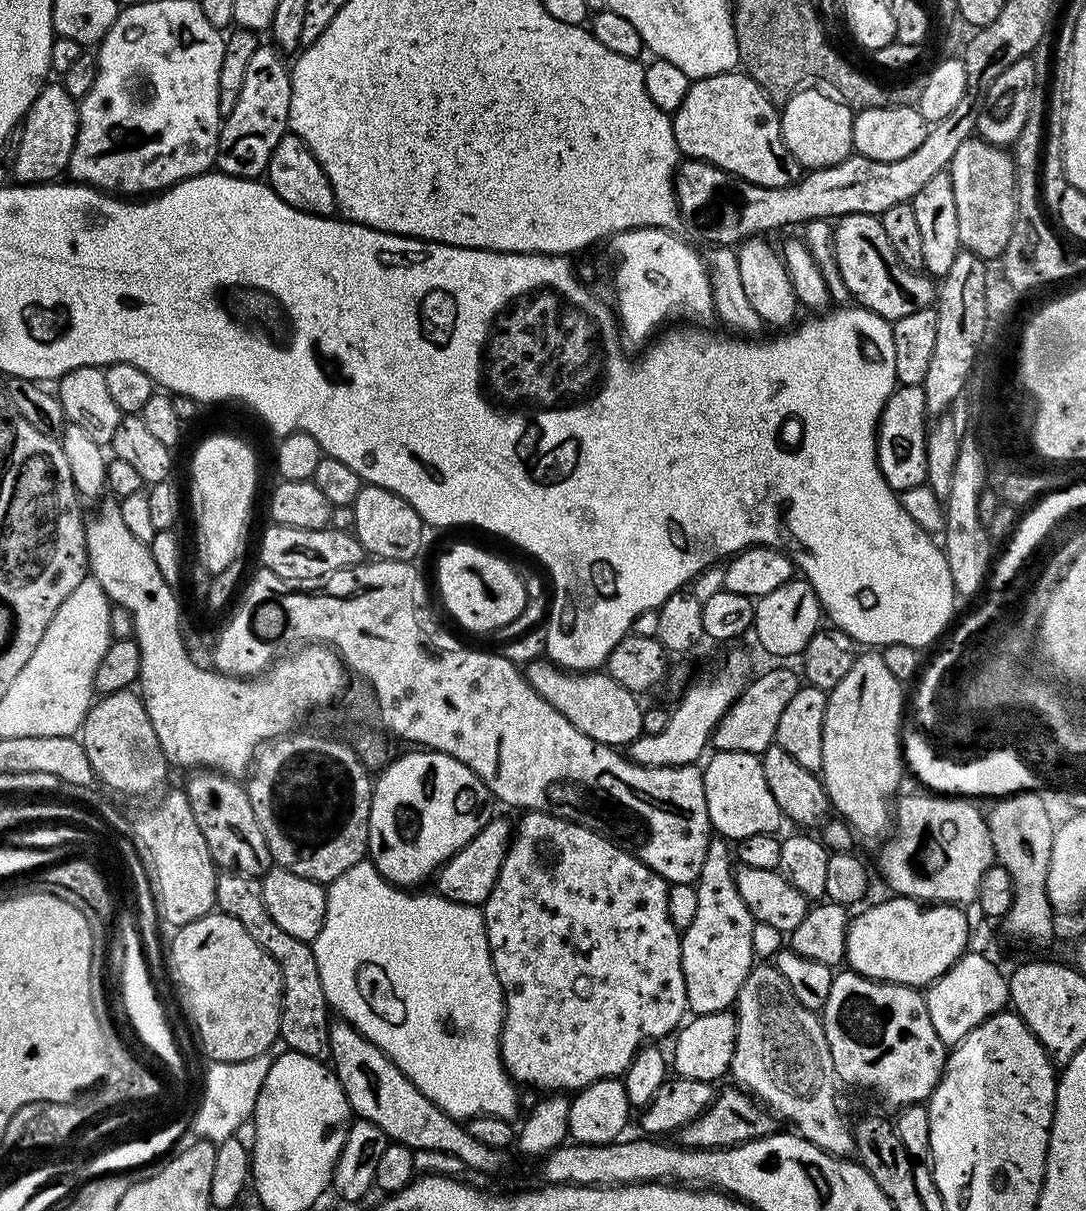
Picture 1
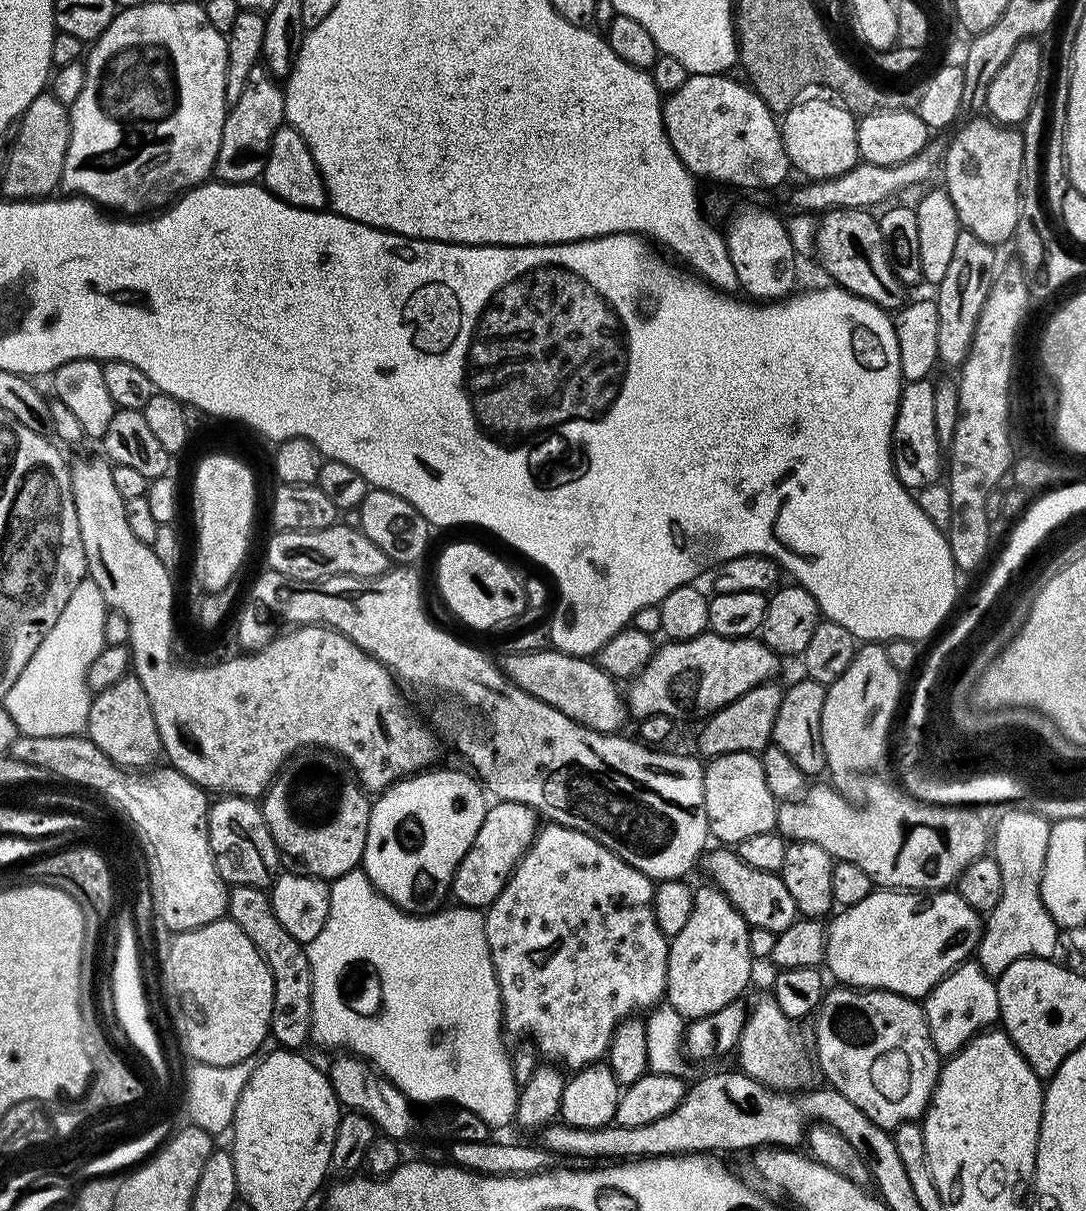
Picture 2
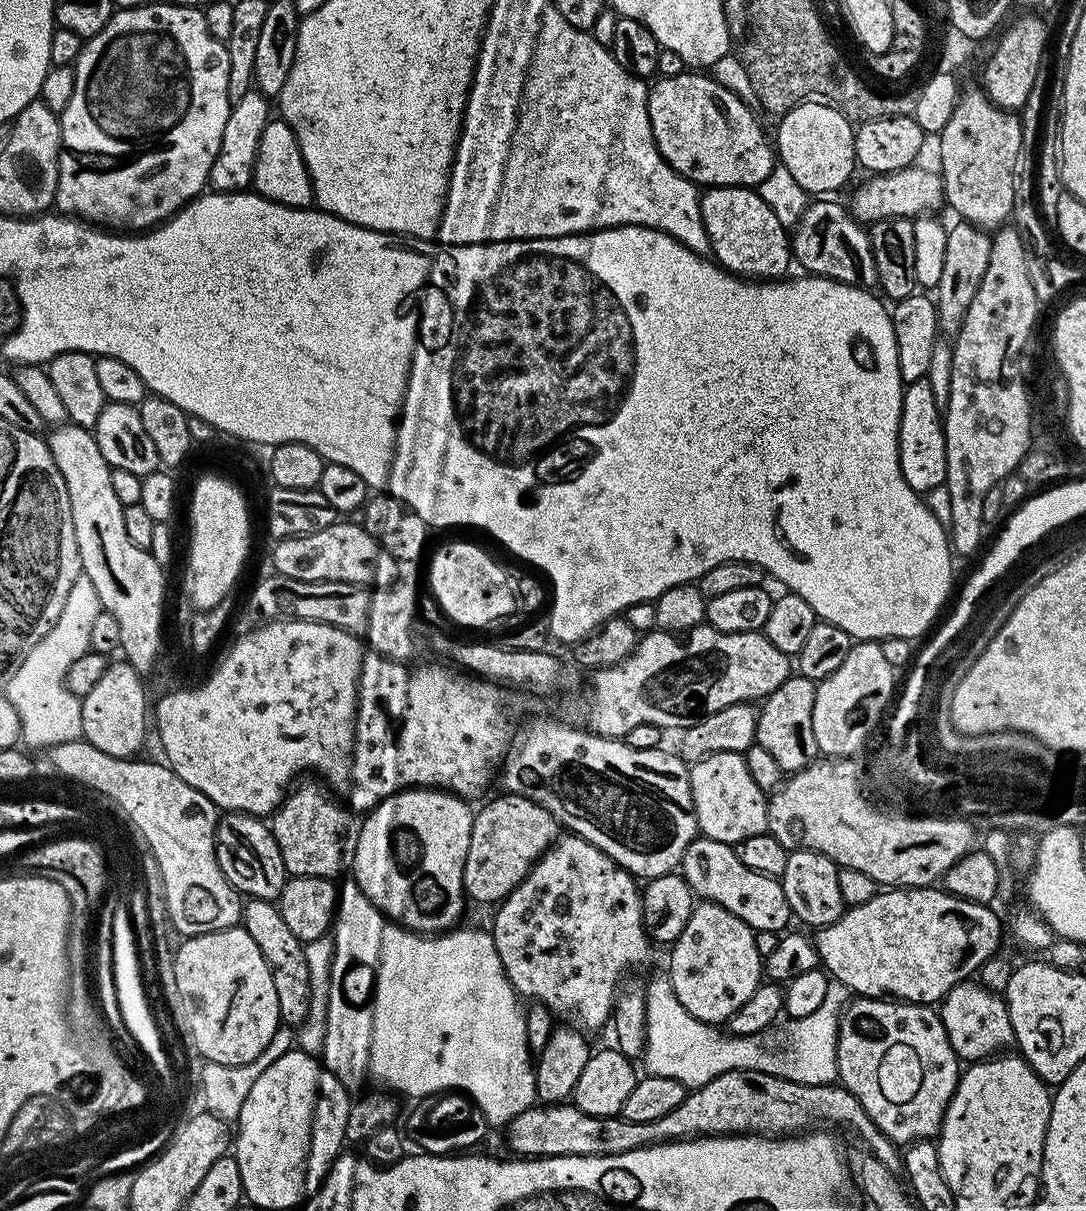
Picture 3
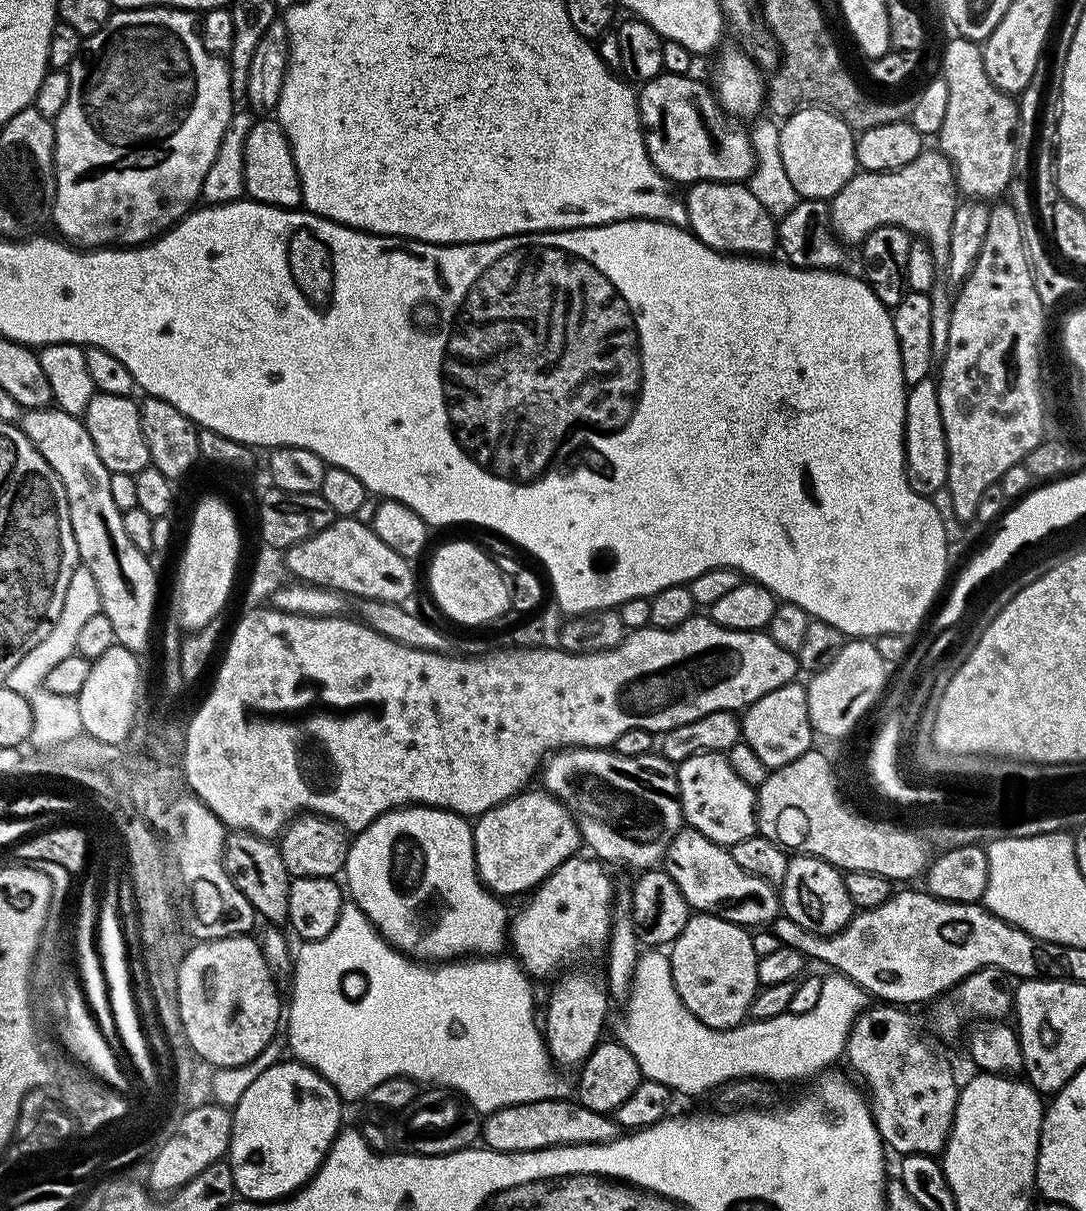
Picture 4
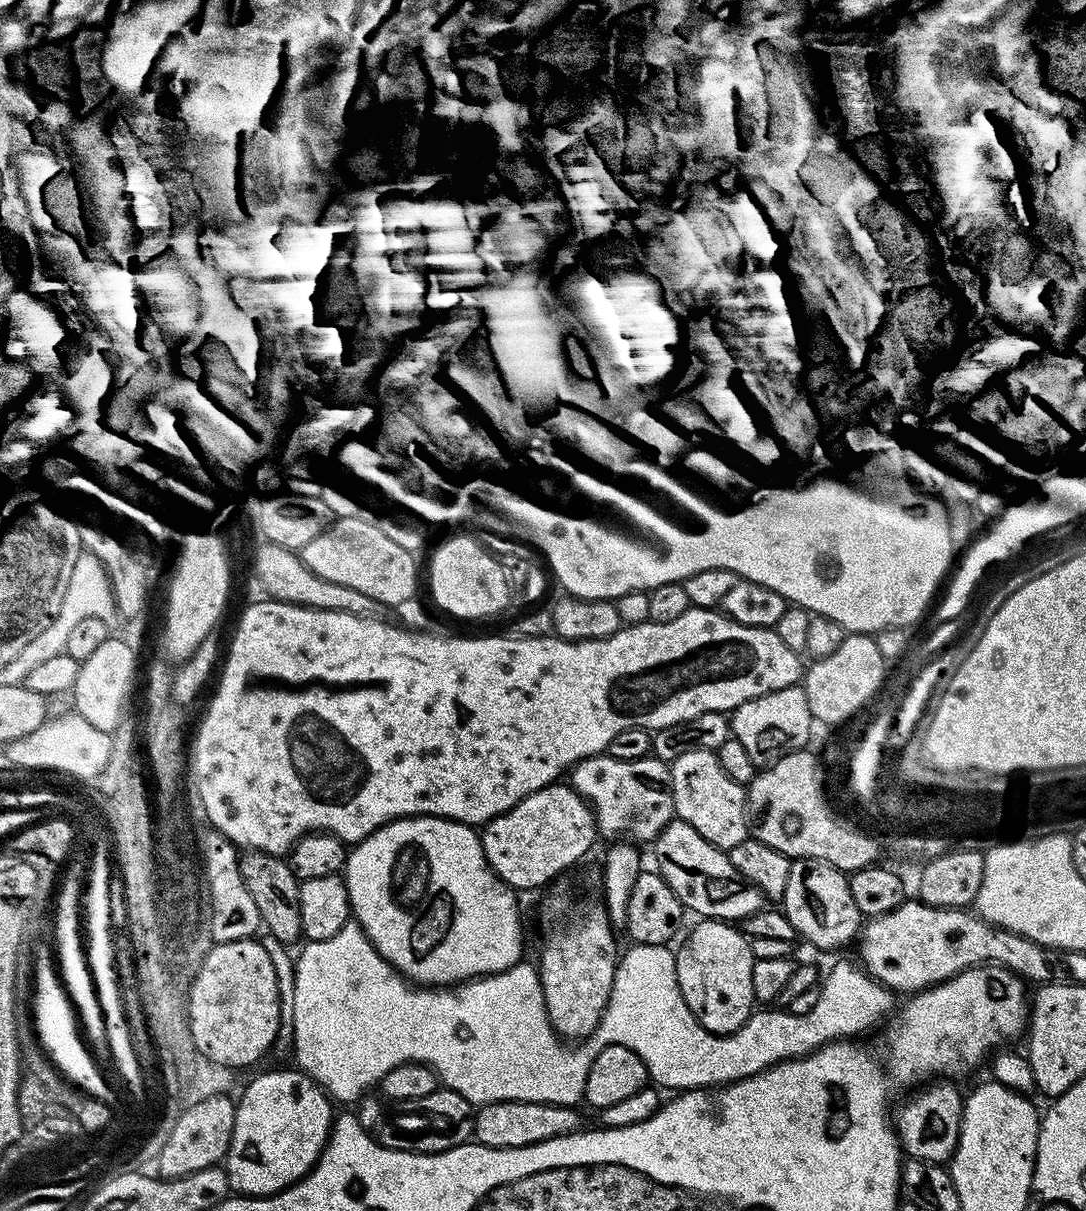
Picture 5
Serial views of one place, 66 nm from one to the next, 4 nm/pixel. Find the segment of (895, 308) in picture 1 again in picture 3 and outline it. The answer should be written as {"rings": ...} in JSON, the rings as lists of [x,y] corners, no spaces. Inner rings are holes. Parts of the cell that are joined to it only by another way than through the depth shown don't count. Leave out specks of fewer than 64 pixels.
{"rings":[[[816,198],[807,205],[792,230],[790,247],[795,263],[800,264],[809,275],[826,276],[830,280],[857,286],[877,283],[868,228],[845,205],[843,208],[836,198]]]}

